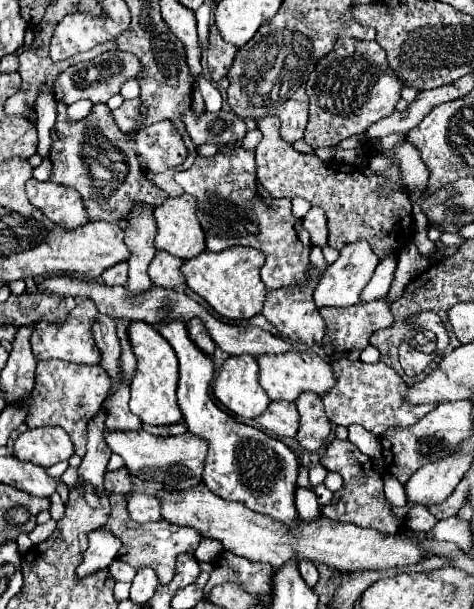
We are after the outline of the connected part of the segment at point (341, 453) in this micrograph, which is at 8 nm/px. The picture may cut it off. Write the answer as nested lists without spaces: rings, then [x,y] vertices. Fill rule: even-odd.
[[[332,440],[326,444],[326,450],[320,456],[320,464],[330,472],[338,472],[344,480],[344,486],[334,492],[332,502],[322,508],[322,514],[334,522],[350,522],[358,524],[360,528],[374,528],[390,536],[404,526],[408,508],[394,508],[392,504],[388,504],[380,474],[374,470],[362,470],[360,458],[362,454],[348,440]]]

